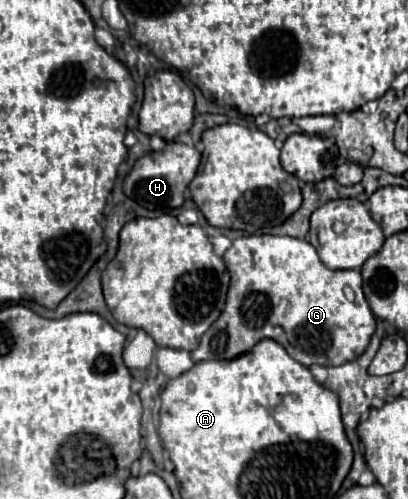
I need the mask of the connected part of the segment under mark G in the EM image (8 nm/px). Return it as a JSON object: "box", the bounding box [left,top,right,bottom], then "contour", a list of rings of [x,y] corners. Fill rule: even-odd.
{"box":[192,235,376,365],"contour":[[[248,235],[240,237],[232,243],[232,247],[224,253],[226,269],[230,273],[230,289],[222,315],[212,323],[212,327],[202,335],[198,349],[194,349],[192,361],[206,359],[234,359],[246,351],[250,351],[260,339],[268,337],[280,343],[282,347],[292,349],[292,357],[304,365],[312,365],[318,357],[354,361],[368,347],[374,331],[376,319],[370,313],[370,305],[362,293],[362,276],[360,270],[328,269],[316,249],[306,239],[296,237],[280,237],[280,235]],[[264,253],[272,253],[274,261],[270,269],[268,257]]]}

